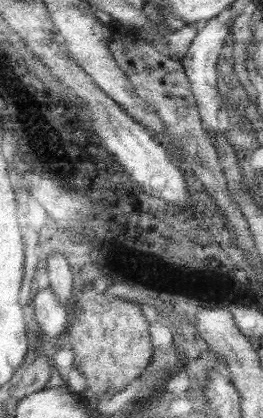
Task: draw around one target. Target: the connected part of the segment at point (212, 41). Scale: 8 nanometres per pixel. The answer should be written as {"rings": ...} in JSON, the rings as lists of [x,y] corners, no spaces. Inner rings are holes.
{"rings":[[[213,18],[207,22],[197,26],[195,37],[188,45],[187,51],[182,55],[181,61],[184,74],[189,82],[189,90],[193,94],[195,100],[195,107],[201,120],[201,127],[207,132],[217,132],[218,120],[217,113],[223,105],[223,99],[217,93],[217,77],[216,77],[216,61],[221,51],[225,37],[230,35],[230,26],[228,27],[227,21],[225,23],[218,23],[218,20]]]}

